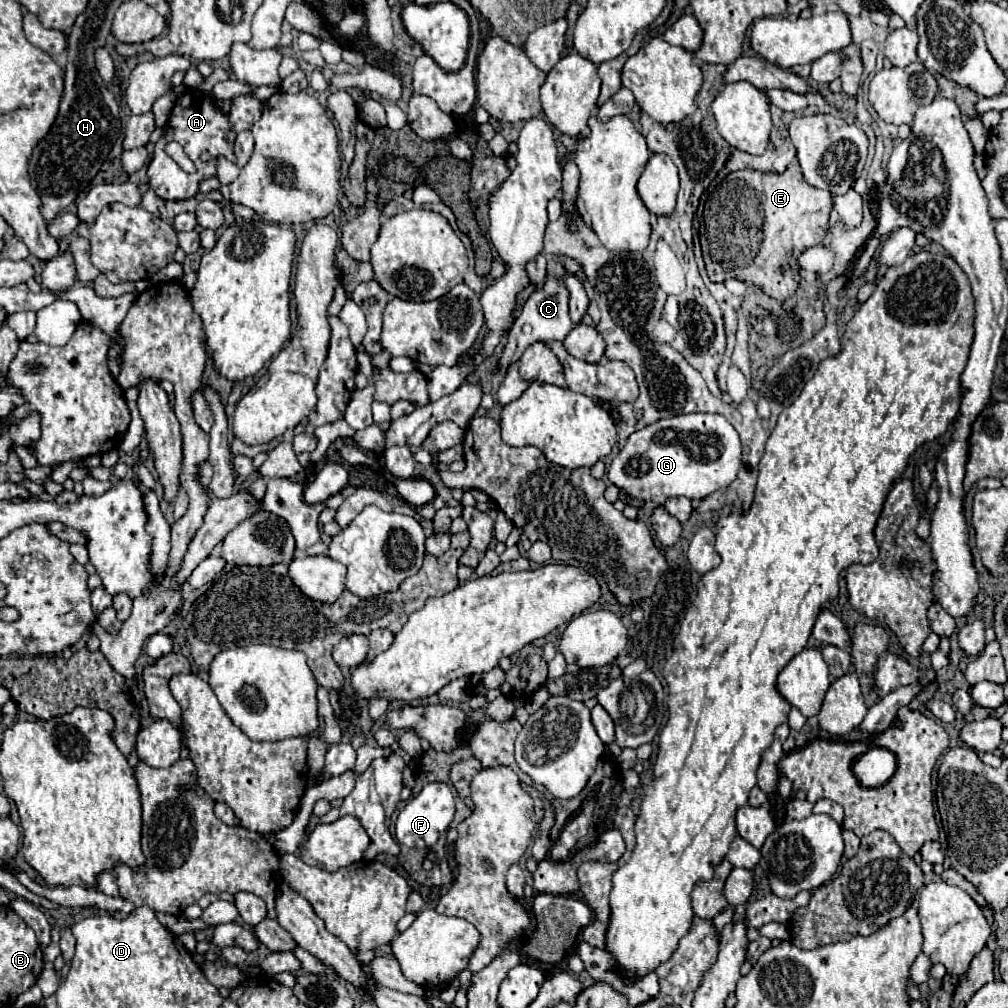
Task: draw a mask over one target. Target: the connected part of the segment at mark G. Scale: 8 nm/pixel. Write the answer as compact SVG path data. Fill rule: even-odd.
M691 413L659 419L635 431L611 461L607 477L627 495L661 505L669 497L705 499L713 491L733 483L739 465L741 443L731 423L717 413Z

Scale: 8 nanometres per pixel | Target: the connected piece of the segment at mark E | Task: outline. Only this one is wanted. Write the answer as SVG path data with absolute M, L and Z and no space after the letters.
M797 159L781 175L759 173L753 169L729 173L709 195L699 225L699 239L701 239L701 249L703 249L703 259L705 259L709 279L713 283L723 283L725 277L733 277L759 287L761 291L765 291L769 297L777 301L789 299L797 291L801 281L797 257L805 249L823 243L825 231L829 229L831 209L833 209L831 193L825 189L811 187L803 179Z

